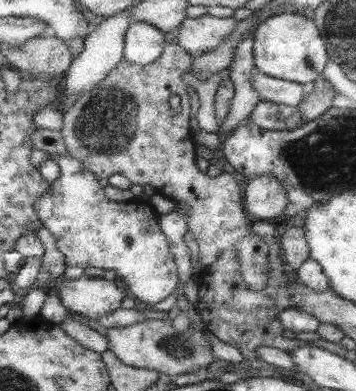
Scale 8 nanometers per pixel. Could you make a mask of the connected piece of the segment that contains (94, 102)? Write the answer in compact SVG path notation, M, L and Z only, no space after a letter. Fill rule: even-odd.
M178 43L168 44L150 65L140 66L134 63L122 61L118 67L92 91L85 93L65 114L64 125L61 127L63 138L71 156L79 159L84 167L95 172L100 179L108 178L112 173L125 175L133 184L141 186L151 185L162 196L175 203L175 207L182 207L182 217L190 235L194 239L194 257L204 268L214 264L218 260L220 251L226 247L236 247L240 265L240 274L247 287L251 290L264 288L267 279L268 248L261 237L256 237L250 231L250 223L246 221L246 213L240 205L240 189L238 183L222 169L222 173L210 177L202 175L194 165L194 145L192 135L188 127L190 117L190 105L188 105L188 93L184 91L184 83L180 75L189 73L192 63L192 55ZM178 95L180 111L170 110L168 97ZM156 131L164 135L166 143L180 143L180 145L156 145Z

